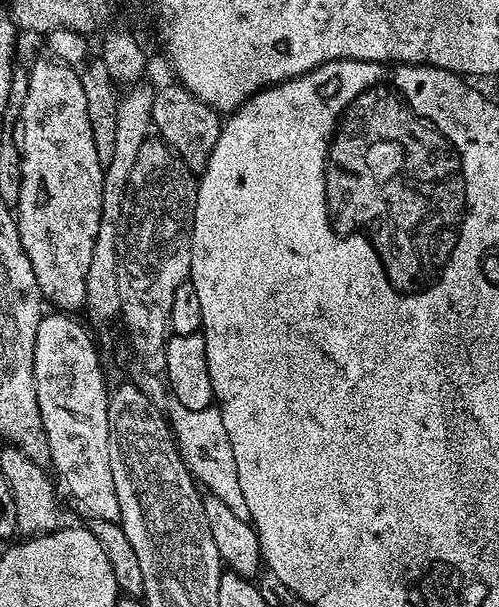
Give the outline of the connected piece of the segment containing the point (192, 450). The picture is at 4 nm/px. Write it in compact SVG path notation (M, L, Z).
M176 403L167 409L167 420L173 430L173 439L185 466L193 475L193 480L208 496L218 497L227 503L238 519L249 521L247 502L243 500L243 490L239 488L239 471L235 471L235 455L231 451L231 439L227 439L227 427L223 427L221 410L210 407L203 411L187 411L187 407Z

